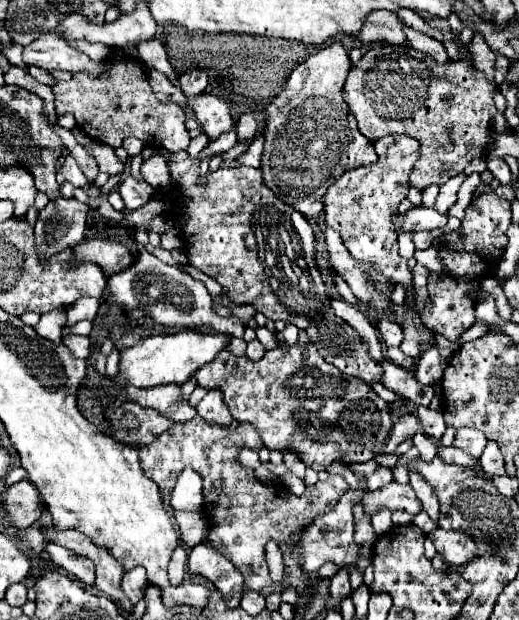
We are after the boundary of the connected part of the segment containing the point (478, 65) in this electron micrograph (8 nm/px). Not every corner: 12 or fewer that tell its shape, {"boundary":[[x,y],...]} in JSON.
{"boundary":[[475,33],[469,45],[475,69],[495,85],[495,53]]}

